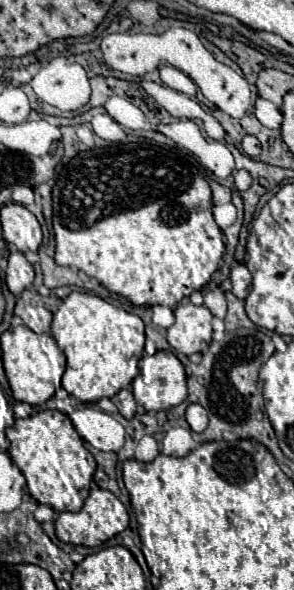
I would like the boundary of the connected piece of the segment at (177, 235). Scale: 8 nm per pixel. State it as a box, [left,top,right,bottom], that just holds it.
[53,140,225,308]

